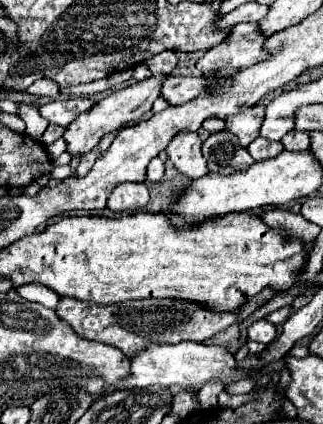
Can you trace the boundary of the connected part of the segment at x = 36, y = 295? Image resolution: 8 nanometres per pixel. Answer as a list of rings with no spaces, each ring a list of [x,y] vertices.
[[[25,284],[25,286],[19,286],[17,294],[21,298],[25,298],[25,300],[39,302],[39,304],[43,304],[47,308],[55,308],[59,304],[59,296],[51,288],[43,286],[43,284]]]

